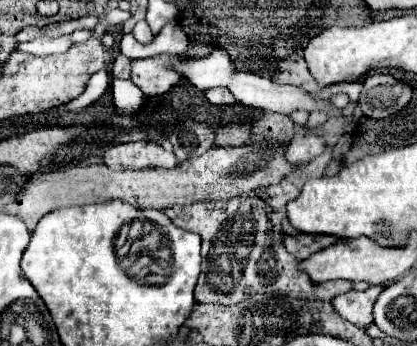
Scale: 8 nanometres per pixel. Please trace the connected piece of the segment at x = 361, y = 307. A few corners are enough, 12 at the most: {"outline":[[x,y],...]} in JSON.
{"outline":[[384,285],[348,291],[332,305],[350,323],[372,323],[372,305]]}

